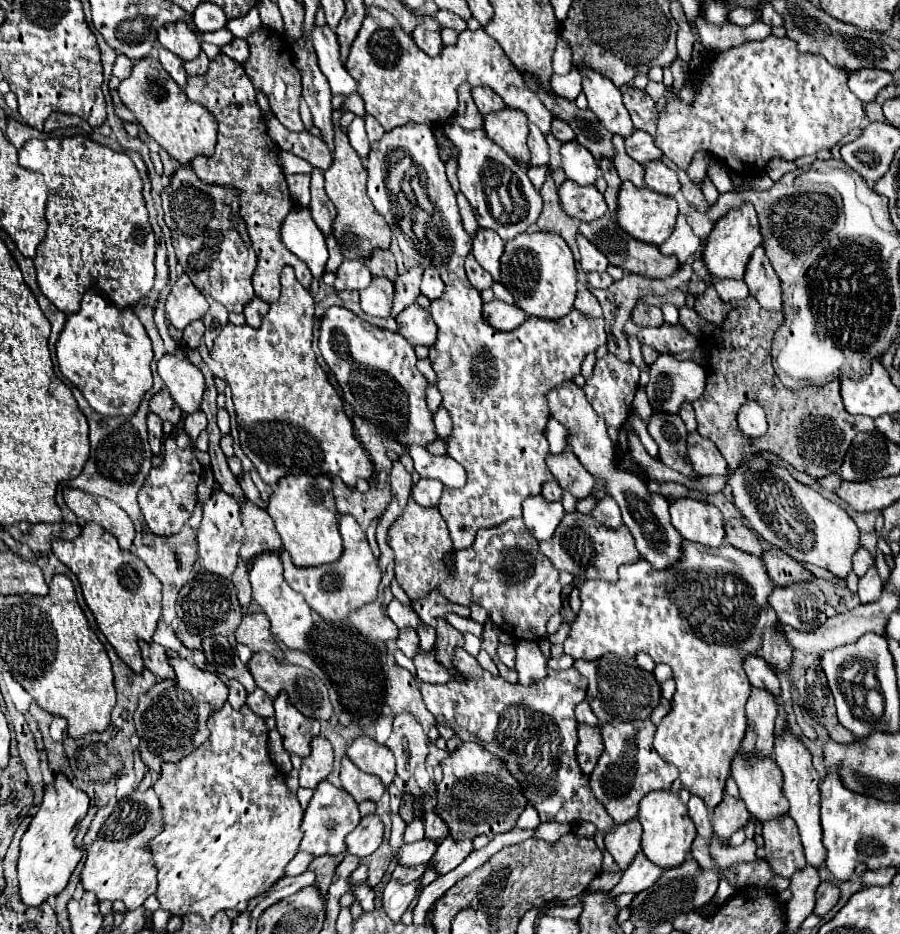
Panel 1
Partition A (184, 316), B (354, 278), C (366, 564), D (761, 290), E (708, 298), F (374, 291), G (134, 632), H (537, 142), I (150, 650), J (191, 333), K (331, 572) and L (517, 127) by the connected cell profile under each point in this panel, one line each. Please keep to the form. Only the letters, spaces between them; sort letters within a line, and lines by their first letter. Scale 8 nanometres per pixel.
A
B
C K
D
E
F
G
H
I
J
L

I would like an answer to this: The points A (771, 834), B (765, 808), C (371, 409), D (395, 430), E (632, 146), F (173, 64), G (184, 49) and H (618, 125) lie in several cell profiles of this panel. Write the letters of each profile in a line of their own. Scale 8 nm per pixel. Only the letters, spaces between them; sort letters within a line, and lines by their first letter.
A
B
C D
E
F
G
H

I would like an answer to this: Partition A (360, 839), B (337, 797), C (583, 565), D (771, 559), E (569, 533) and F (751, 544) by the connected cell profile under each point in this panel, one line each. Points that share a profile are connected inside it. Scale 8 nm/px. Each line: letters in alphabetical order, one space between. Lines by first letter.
A
B
C E
D
F

